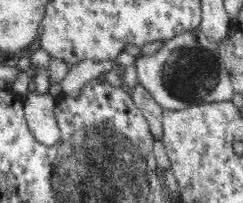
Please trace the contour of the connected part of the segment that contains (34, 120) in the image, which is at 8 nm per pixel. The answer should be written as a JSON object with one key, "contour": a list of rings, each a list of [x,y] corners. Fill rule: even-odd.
{"contour":[[[32,87],[24,102],[28,128],[35,141],[45,146],[54,145],[61,139],[54,108],[56,98],[50,94],[37,93]]]}

